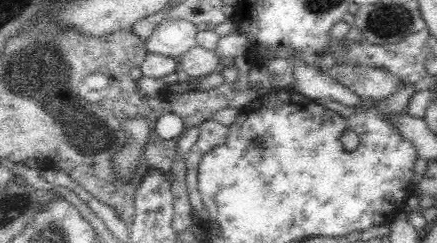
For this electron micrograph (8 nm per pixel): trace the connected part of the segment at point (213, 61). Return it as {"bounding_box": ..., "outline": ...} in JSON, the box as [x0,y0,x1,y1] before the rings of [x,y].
{"bounding_box":[178,43,227,79],"outline":[[[195,43],[193,48],[189,48],[187,52],[179,56],[178,64],[179,70],[183,70],[191,78],[198,79],[201,76],[220,71],[227,62],[219,59],[215,49],[205,49],[201,44]]]}

